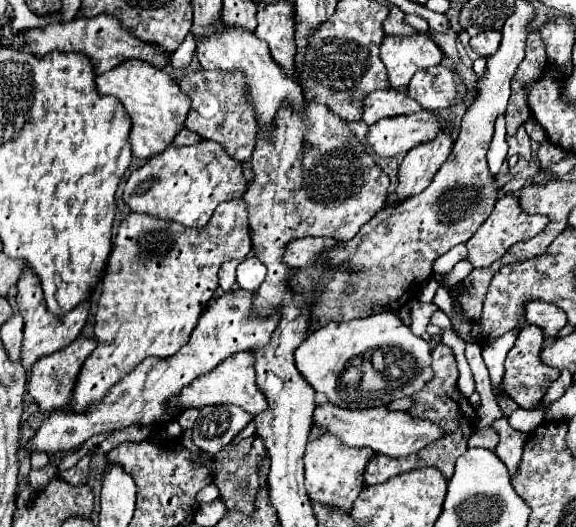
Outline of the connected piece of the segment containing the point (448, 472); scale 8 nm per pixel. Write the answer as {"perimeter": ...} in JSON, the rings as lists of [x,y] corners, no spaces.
{"perimeter":[[[436,345],[432,351],[432,369],[436,373],[436,377],[414,395],[414,407],[408,411],[412,417],[424,417],[428,421],[434,421],[436,425],[440,425],[442,429],[446,429],[446,437],[438,439],[436,443],[424,447],[420,453],[402,457],[402,459],[392,459],[392,457],[384,457],[384,455],[374,455],[372,461],[366,467],[364,473],[364,485],[378,485],[384,483],[386,479],[418,469],[418,467],[436,467],[446,479],[452,477],[454,473],[454,463],[456,459],[468,449],[468,439],[474,433],[474,425],[476,425],[476,411],[470,405],[470,401],[464,397],[462,401],[462,393],[458,391],[458,369],[456,369],[456,359],[450,347],[446,345]]]}

